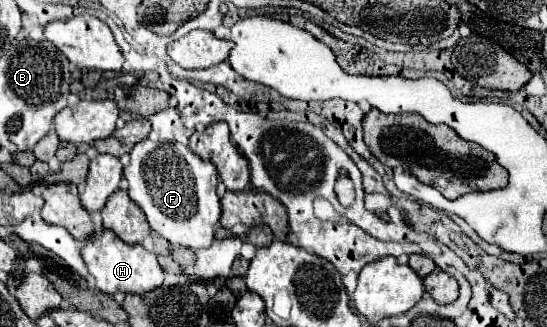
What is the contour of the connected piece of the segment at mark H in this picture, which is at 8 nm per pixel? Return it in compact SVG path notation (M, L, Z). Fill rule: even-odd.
M100 230L98 234L94 234L82 248L82 258L88 266L88 272L96 278L96 288L104 294L146 294L160 288L164 280L164 272L152 252L144 250L140 244L124 244L110 230Z

